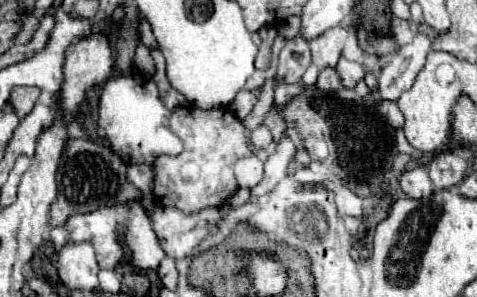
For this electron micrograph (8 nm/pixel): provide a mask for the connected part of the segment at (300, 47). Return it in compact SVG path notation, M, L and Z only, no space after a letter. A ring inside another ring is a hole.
M297 35L287 41L279 55L279 77L283 77L287 83L299 83L305 69L311 65L311 49L309 43Z

